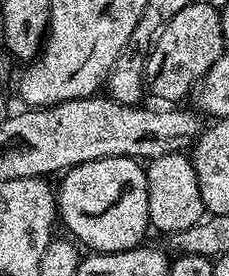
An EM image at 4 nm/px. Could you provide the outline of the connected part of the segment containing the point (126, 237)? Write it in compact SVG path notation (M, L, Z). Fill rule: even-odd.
M104 157L91 163L75 165L65 170L60 178L61 189L56 190L57 211L60 224L70 229L68 232L86 250L95 253L118 253L138 248L145 237L145 229L150 228L147 211L147 175L145 165L135 157Z

